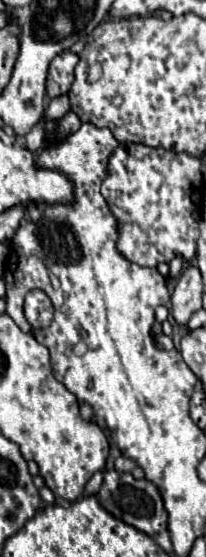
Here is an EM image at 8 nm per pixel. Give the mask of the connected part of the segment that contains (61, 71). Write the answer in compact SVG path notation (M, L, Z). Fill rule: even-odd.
M62 51L56 55L56 59L50 63L48 69L48 97L58 97L62 93L68 93L72 81L74 81L74 67L78 63L78 55L70 51Z

